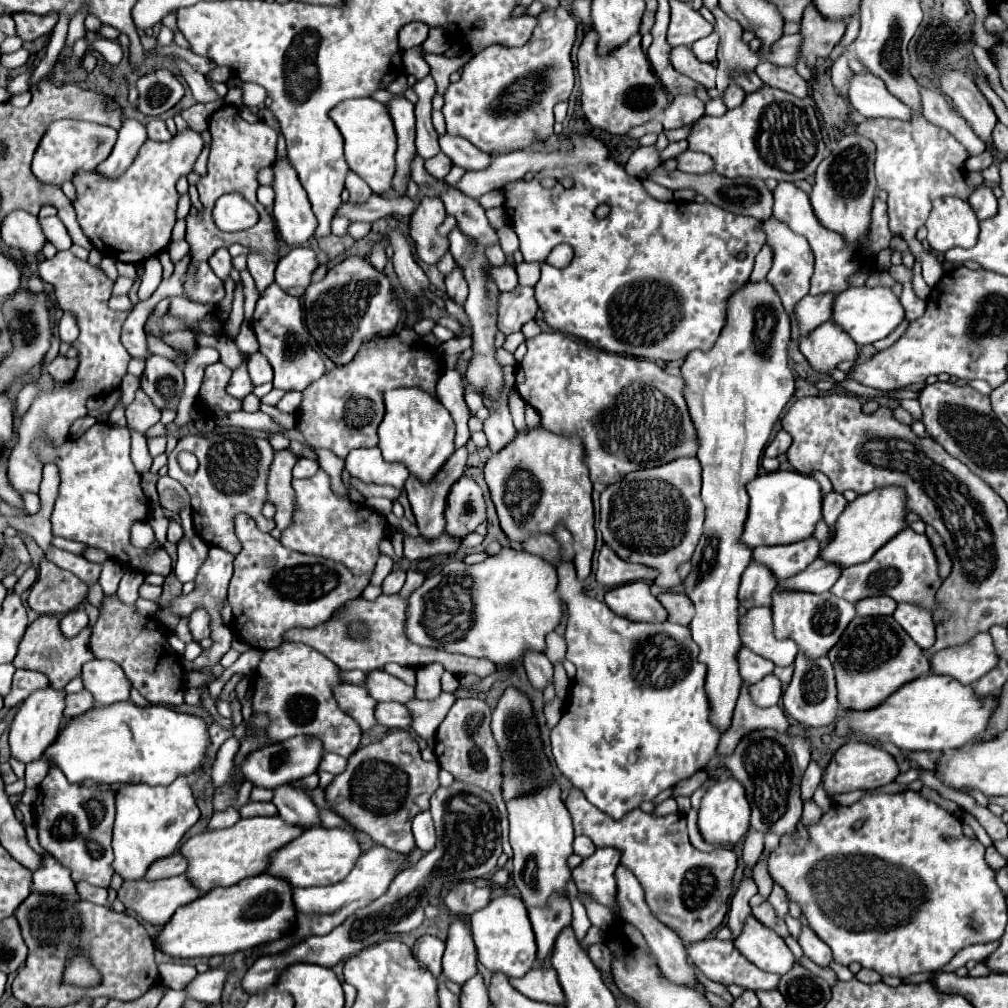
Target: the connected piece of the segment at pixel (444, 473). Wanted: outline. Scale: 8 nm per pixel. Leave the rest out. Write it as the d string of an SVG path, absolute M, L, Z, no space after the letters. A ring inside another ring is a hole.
M460 447L454 451L450 461L446 461L442 471L438 471L438 477L430 481L430 485L422 485L420 481L414 481L414 477L406 479L404 489L408 493L422 537L434 539L444 533L446 497L450 493L450 487L464 475L466 459L468 459L468 451L466 447Z

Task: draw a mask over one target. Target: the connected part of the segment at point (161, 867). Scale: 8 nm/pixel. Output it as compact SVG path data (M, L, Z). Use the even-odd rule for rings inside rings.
M176 851L174 855L156 861L156 863L148 869L146 877L148 877L148 881L154 881L154 879L166 879L166 877L182 875L182 873L186 873L186 869L188 869L186 857L184 857L180 851Z

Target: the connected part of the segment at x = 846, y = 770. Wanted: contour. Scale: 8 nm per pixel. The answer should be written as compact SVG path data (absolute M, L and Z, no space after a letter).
M848 741L834 753L830 765L826 767L824 787L826 787L826 793L830 793L830 795L848 793L848 791L856 791L856 789L878 789L882 785L892 783L898 777L898 773L900 773L898 761L884 749L872 747L868 743Z

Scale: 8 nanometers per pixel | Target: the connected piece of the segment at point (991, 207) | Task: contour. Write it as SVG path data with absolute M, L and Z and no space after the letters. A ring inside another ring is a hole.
M978 187L976 193L970 195L968 199L970 207L974 209L978 221L984 221L984 219L990 219L994 213L996 213L996 197L992 193L990 187Z

